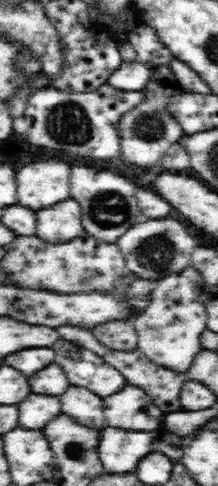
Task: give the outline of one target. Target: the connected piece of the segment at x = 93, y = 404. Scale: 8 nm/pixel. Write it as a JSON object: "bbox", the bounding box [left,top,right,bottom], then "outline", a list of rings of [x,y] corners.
{"bbox":[59,385,107,428],"outline":[[[70,385],[64,394],[59,396],[61,412],[69,414],[84,426],[104,428],[107,426],[103,410],[104,397],[94,394],[83,386]]]}

